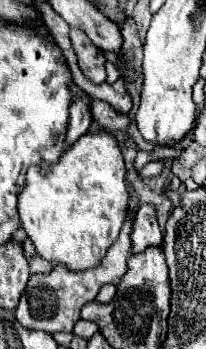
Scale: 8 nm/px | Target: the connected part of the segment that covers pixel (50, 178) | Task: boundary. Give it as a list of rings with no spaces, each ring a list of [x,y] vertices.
[[[105,130],[83,134],[63,152],[47,176],[41,176],[39,168],[31,168],[27,172],[27,182],[19,192],[21,226],[37,254],[47,262],[63,264],[73,272],[99,266],[125,224],[127,206],[129,192],[121,148]]]

